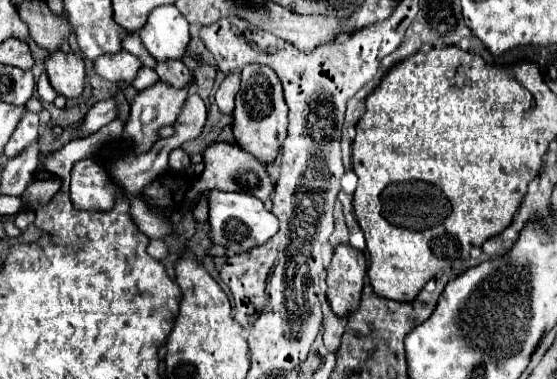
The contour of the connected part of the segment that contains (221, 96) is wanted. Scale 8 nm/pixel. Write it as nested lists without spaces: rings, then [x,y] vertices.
[[[238,72],[226,76],[226,80],[220,84],[214,100],[216,100],[222,114],[234,112],[234,96],[238,94],[238,88],[240,88],[240,74]]]

